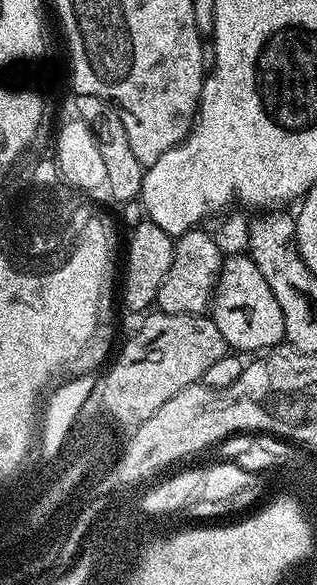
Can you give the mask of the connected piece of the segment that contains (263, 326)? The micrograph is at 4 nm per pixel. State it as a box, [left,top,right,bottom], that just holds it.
[211,254,285,354]

